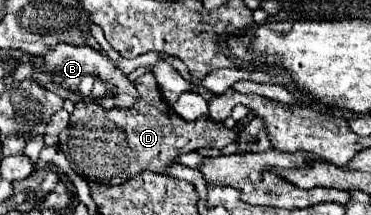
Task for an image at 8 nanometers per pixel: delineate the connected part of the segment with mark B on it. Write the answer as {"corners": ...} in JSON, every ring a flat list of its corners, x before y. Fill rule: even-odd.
{"corners":[[59,43,55,47,55,51,49,51,43,57,45,57,45,69,37,71,33,81,43,81,43,85,47,85,47,89,53,89,53,93,59,93,65,99,71,99,75,103,91,99,97,105,105,107,105,109,113,109,113,107,127,107,129,109,139,99,135,83,129,81,129,77,113,61,109,61,103,55,99,55,91,47,85,47,85,45,83,47,75,47,75,45],[93,81,101,81,109,89,93,91]]}

